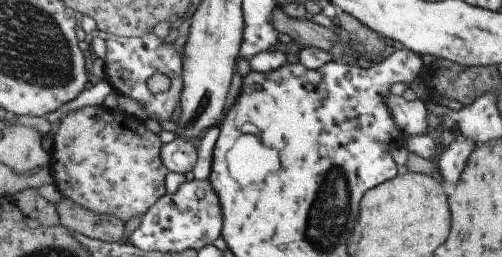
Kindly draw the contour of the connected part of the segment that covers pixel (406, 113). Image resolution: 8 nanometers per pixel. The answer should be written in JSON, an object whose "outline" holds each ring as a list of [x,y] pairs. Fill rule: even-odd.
{"outline":[[[388,93],[383,102],[391,113],[395,127],[404,135],[423,135],[430,131],[426,123],[426,115],[430,109],[427,103],[418,98],[407,102],[400,95],[392,93]]]}

